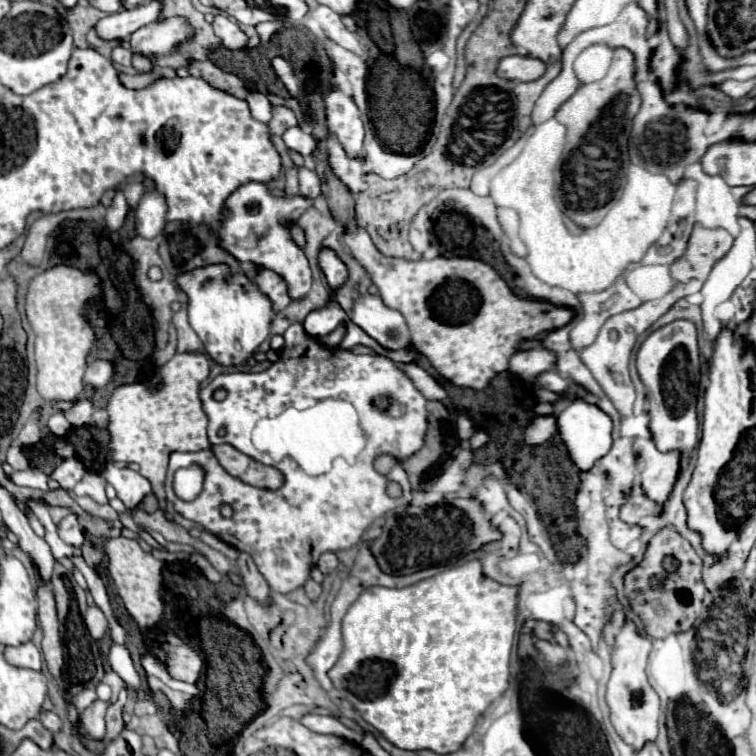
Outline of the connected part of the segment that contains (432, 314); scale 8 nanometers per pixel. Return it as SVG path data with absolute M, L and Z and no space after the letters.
M353 226L351 230L343 232L341 238L351 248L353 256L359 260L359 264L369 272L373 284L379 288L379 294L383 298L383 304L399 310L409 326L413 346L429 358L429 362L435 366L435 370L447 378L449 382L473 390L483 390L493 376L499 372L508 370L509 356L517 350L517 346L529 338L535 338L543 332L555 330L565 326L573 318L573 310L559 308L541 300L521 300L517 298L505 280L485 262L475 258L433 258L433 260L399 260L399 258L387 258L375 250L375 244L371 242L369 234L363 228Z

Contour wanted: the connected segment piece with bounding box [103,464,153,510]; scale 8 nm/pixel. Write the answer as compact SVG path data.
M107 464L103 476L115 488L117 498L125 504L127 510L135 510L145 496L153 494L151 482L147 482L147 478L143 478L143 474L139 474L137 470L117 468L113 464Z

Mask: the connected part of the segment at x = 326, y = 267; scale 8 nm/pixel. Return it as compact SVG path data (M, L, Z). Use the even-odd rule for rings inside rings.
M329 248L321 250L321 254L319 254L319 266L321 266L321 270L327 274L327 280L329 280L331 288L337 288L337 286L341 286L341 284L345 282L345 278L347 278L347 268L345 268L345 264L337 258L337 254L335 254L333 250L329 250Z

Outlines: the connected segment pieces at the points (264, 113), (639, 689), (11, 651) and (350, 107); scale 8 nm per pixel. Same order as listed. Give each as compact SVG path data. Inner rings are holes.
M251 92L251 94L247 94L245 100L249 102L249 108L251 108L253 118L257 116L257 118L263 120L263 122L269 122L269 120L271 120L271 110L273 110L273 106L271 106L271 102L269 102L269 98L267 98L265 94L261 94L261 92Z
M625 622L613 646L613 674L607 684L607 704L611 710L611 724L617 734L635 750L641 750L647 742L657 740L657 720L661 714L659 696L647 682L645 664L651 652L651 640L637 634L631 622Z
M25 642L21 646L7 646L5 648L5 660L11 666L41 670L41 652L33 646L33 642Z
M333 86L331 92L325 96L325 108L329 132L339 138L343 150L347 150L351 158L359 158L365 132L355 102L347 98L337 86Z

